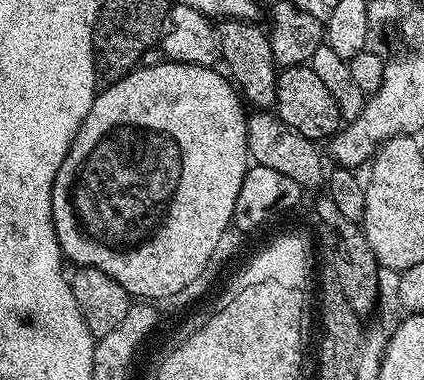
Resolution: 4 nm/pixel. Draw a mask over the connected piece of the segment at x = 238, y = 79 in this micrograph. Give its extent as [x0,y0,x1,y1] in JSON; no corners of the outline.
[216,19,279,109]

